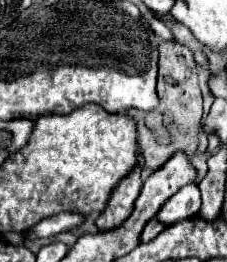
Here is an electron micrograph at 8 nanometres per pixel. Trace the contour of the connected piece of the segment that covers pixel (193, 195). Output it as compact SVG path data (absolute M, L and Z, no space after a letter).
M185 185L161 207L157 219L171 225L197 215L199 209L201 209L201 193L197 185Z

